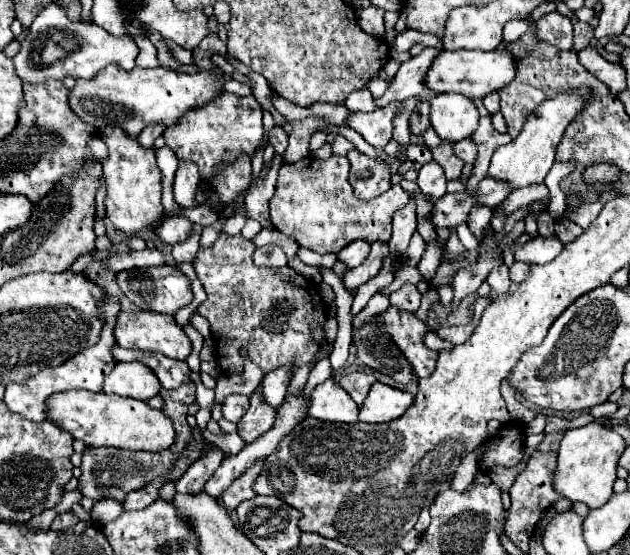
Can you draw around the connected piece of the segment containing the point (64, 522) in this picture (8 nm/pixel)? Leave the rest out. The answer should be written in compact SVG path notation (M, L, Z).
M65 512L65 514L59 514L55 520L53 520L53 524L51 524L51 530L55 530L55 532L61 532L61 530L67 530L67 528L71 528L73 524L77 524L79 522L79 518L73 514L73 512Z

